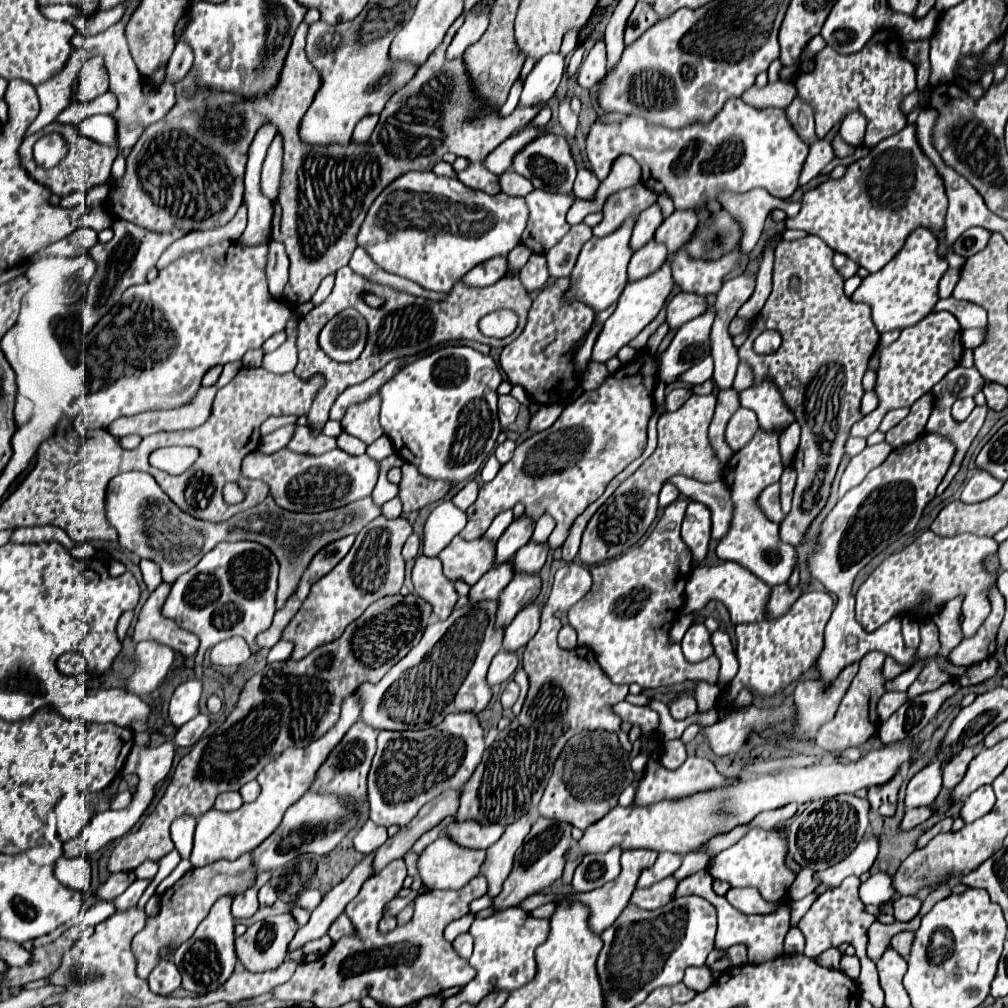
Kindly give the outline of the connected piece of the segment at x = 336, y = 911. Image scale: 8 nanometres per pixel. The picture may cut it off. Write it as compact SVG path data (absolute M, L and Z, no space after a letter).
M368 854L352 872L346 880L342 880L338 886L334 886L330 892L324 894L324 900L322 904L312 912L310 920L306 926L302 926L294 940L290 942L290 948L288 948L288 956L302 948L306 942L312 942L316 938L322 938L328 928L332 926L332 922L342 914L342 910L346 908L346 904L358 894L360 886L372 876L372 854Z

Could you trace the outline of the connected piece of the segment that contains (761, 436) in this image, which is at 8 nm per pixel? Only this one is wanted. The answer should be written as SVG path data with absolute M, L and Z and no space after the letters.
M758 430L756 436L742 450L738 450L724 468L726 484L730 486L732 496L734 496L732 498L734 518L732 518L730 532L720 540L716 554L722 560L734 560L750 568L750 572L756 574L760 580L764 580L768 586L786 584L798 564L796 548L780 540L779 525L770 522L766 516L762 516L756 506L756 496L762 492L762 488L778 482L782 476L782 470L784 470L784 464L778 452L778 434L764 432L764 430Z

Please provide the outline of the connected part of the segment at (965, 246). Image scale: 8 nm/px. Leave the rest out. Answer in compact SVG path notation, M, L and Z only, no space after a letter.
M974 226L974 228L968 228L954 244L954 250L962 256L972 256L976 252L980 252L982 248L986 248L988 240L990 240L990 230L986 228L980 228L980 226Z

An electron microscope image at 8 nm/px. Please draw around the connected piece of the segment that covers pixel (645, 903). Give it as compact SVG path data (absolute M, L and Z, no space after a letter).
M668 876L668 878L656 882L654 886L646 888L646 890L634 890L634 894L630 898L630 904L638 906L642 910L662 908L662 906L666 906L672 900L676 884L678 884L678 880L674 880L672 876Z

